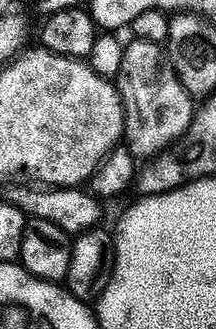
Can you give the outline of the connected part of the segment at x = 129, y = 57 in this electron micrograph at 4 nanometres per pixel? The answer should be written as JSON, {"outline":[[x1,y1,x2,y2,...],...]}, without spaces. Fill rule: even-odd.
{"outline":[[134,39,131,44,126,47,124,65,116,80,122,107,126,111,124,143,135,159,149,161,161,151,173,147,185,135,196,114,196,100,178,79,174,60,163,44,143,39]]}

